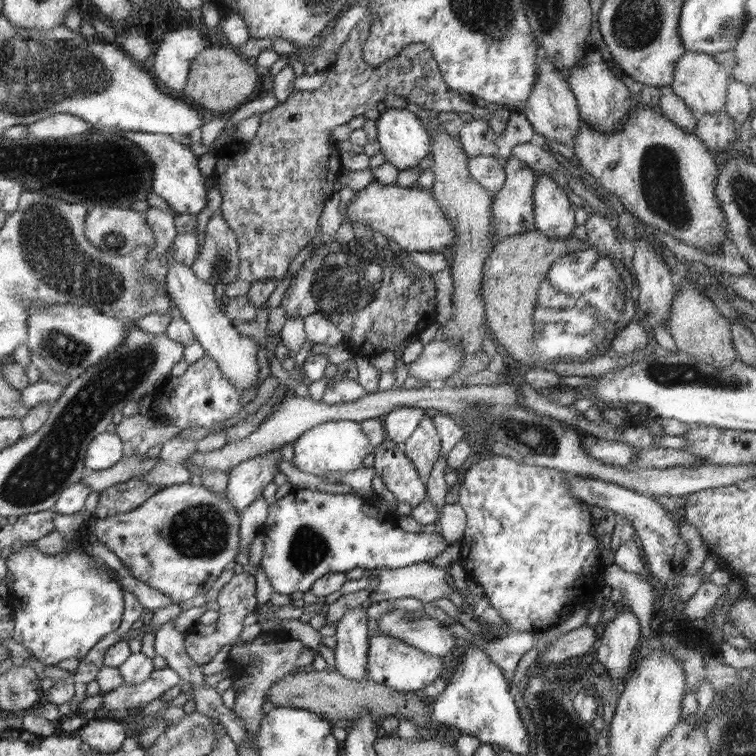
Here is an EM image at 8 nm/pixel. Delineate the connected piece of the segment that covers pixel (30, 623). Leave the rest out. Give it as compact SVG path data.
M27 542L17 553L5 559L14 576L14 584L4 599L14 613L12 639L25 646L44 665L76 658L82 661L104 636L117 631L125 612L124 589L115 571L95 560L82 547L54 555L41 553L34 542Z

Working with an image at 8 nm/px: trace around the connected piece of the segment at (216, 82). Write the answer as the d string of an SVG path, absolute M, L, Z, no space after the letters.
M212 45L206 48L192 62L189 83L186 84L186 96L212 114L230 113L236 106L244 105L256 90L258 72L254 70L254 66L250 66L250 61L242 60L236 50L230 50L229 45Z

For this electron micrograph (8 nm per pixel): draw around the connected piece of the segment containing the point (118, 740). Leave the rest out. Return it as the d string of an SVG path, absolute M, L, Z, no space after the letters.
M104 715L88 717L87 723L77 735L96 752L106 754L120 751L128 736L124 724L112 722L111 718Z

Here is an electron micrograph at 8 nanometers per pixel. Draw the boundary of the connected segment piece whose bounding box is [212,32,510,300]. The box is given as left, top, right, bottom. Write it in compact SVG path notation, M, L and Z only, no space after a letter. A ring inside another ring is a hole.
M352 32L350 40L346 39L336 52L336 61L325 70L326 81L322 87L316 91L295 90L284 103L260 116L260 128L251 142L226 143L218 151L220 162L217 162L212 178L221 190L222 204L219 213L229 221L230 228L233 228L241 244L240 276L224 286L226 299L236 300L239 296L244 296L257 280L276 279L280 282L285 277L290 262L315 237L324 202L334 192L334 182L338 180L342 168L338 150L332 148L332 130L344 126L356 116L363 116L367 110L376 109L379 102L385 102L388 94L398 94L408 103L412 102L437 113L471 114L486 123L493 118L507 123L510 117L508 108L490 112L486 107L478 108L473 99L464 94L450 90L443 81L431 48L426 44L409 44L398 56L387 60L381 67L370 66L365 62L362 58L363 44L364 32Z

